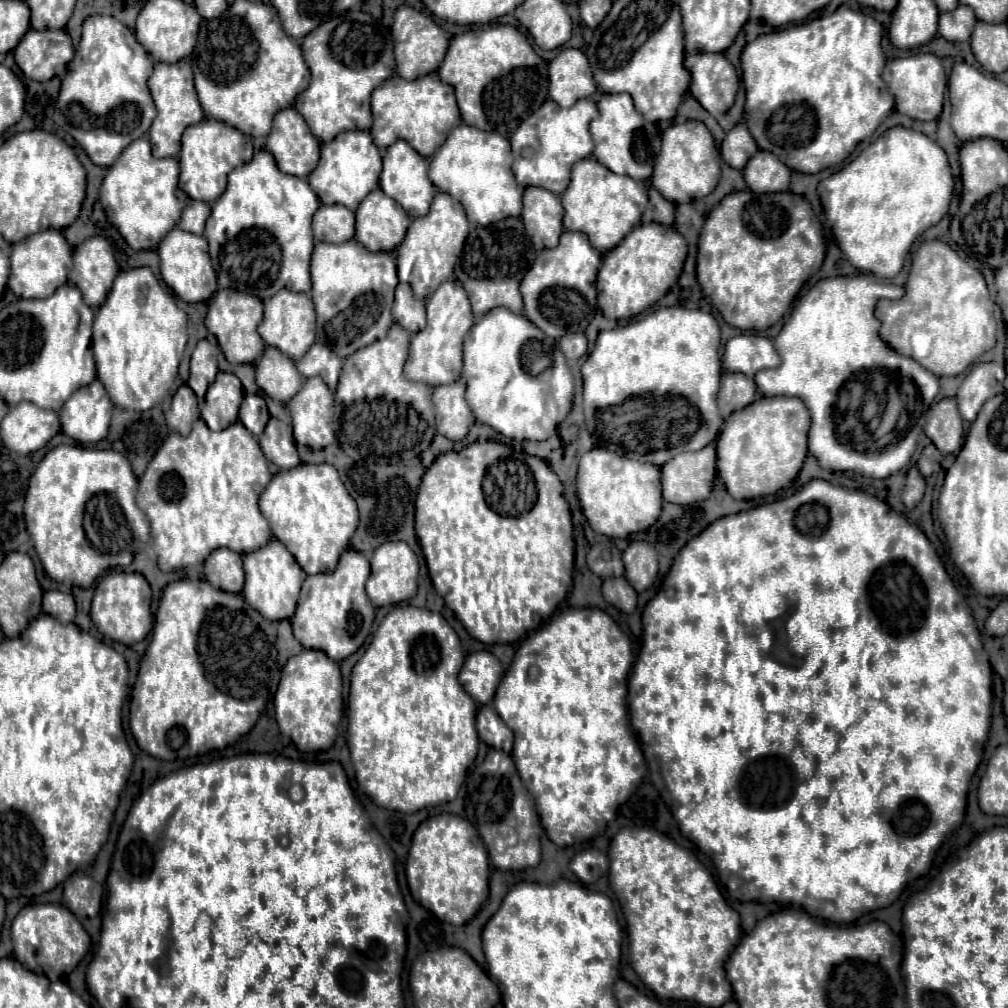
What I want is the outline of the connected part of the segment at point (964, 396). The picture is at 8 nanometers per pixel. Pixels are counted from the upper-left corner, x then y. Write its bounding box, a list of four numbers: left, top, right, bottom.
[956,362,1004,422]

